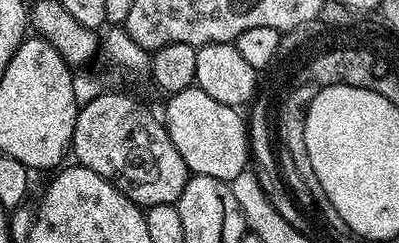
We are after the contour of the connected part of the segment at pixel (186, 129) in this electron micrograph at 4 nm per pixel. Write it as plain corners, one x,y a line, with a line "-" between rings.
197,85
169,95
165,101
166,131
191,175
212,176
221,182
231,183
247,169
246,157
250,154
250,146
246,143
248,126
245,121
242,123
238,115
241,113
235,107
220,104
220,100
212,100
212,96
198,89

